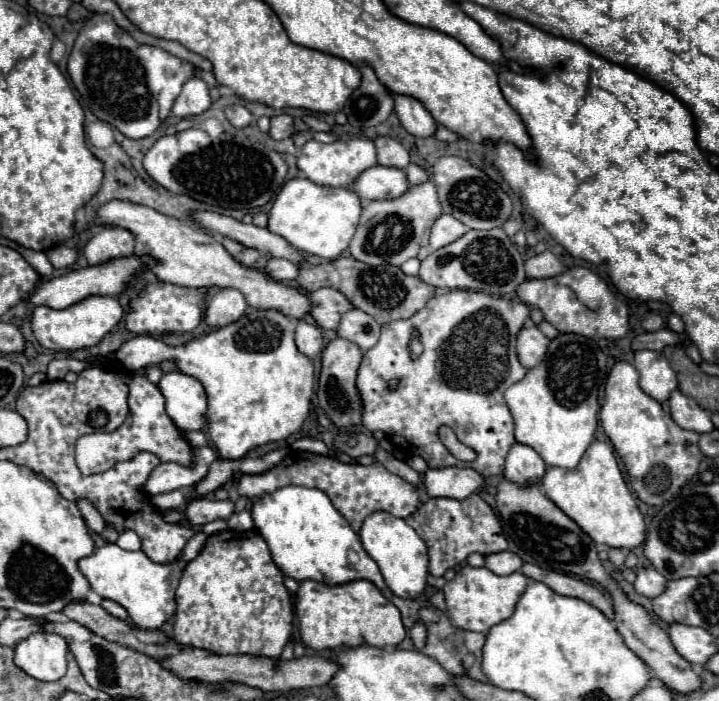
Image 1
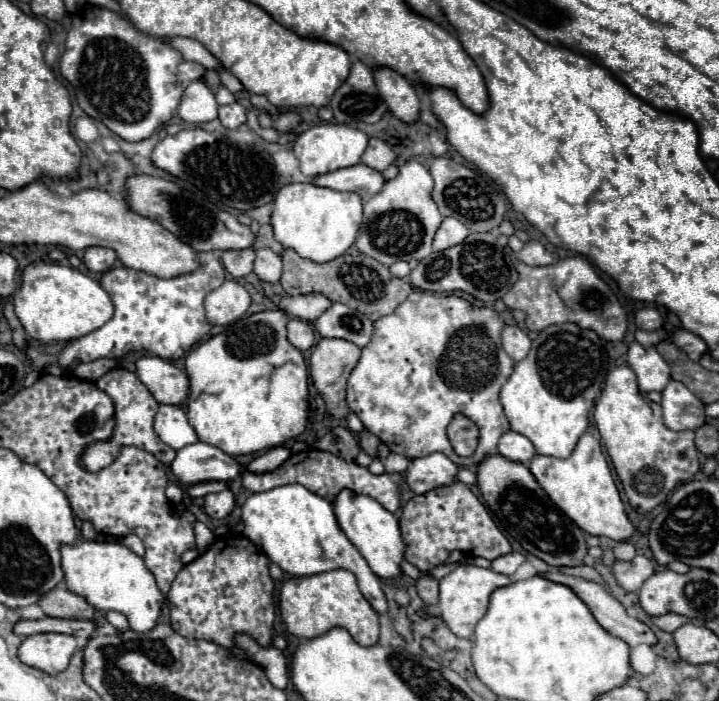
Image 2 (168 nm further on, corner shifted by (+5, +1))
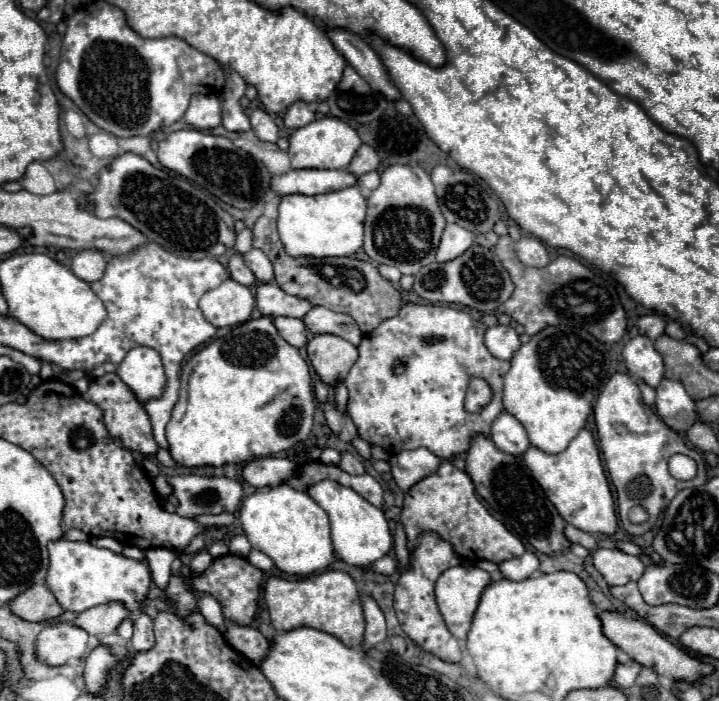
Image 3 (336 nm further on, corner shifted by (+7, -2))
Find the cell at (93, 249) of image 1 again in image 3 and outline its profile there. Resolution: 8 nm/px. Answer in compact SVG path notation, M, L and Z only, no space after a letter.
M96 250L78 252L72 258L72 272L84 282L96 282L106 270L106 256Z

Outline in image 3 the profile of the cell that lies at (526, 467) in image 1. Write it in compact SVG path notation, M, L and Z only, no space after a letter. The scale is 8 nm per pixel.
M502 412L494 424L492 424L492 432L490 432L492 442L496 444L496 448L500 448L506 454L512 456L522 456L528 448L530 448L530 440L526 436L526 430L522 428L522 424L508 412Z

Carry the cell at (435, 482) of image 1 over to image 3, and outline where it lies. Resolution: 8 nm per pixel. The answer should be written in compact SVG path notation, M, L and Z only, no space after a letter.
M416 448L412 452L398 452L390 458L392 478L402 492L408 492L414 484L434 474L440 466L440 458L426 448Z

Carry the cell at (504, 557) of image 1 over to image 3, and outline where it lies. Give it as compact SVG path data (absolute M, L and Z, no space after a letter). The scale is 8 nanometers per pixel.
M524 552L518 558L510 558L498 564L500 574L508 580L524 580L538 570L538 558L532 552Z

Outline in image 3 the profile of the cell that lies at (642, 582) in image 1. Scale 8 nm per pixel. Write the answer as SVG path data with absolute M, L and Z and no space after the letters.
M598 548L592 552L592 558L596 570L604 576L604 580L610 586L624 586L628 582L638 582L646 570L642 558L630 556L620 550Z

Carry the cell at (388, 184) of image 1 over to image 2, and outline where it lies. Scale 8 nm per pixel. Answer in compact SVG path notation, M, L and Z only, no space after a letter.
M358 163L346 169L336 169L334 173L324 173L322 177L314 177L310 183L334 191L354 191L362 199L370 199L374 193L382 189L386 181L378 171L366 169L366 165Z

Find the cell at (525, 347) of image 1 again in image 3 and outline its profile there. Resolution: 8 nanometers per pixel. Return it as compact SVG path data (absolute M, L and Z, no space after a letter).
M498 324L498 326L488 328L486 346L496 358L510 360L518 352L522 342L520 342L520 338L518 338L518 334L516 334L516 330L512 326Z

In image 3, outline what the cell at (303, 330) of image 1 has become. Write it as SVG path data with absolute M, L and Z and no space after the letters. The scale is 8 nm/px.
M280 316L280 318L274 318L274 324L276 324L280 336L282 336L288 344L292 344L294 348L306 346L308 334L306 334L306 326L304 326L302 320L298 320L298 318L282 318L282 316Z

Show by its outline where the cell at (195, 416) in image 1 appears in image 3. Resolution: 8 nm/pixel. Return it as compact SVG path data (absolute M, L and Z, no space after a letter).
M132 348L132 352L128 352L128 356L120 362L116 374L130 386L140 402L148 402L164 394L164 366L160 354L152 348Z

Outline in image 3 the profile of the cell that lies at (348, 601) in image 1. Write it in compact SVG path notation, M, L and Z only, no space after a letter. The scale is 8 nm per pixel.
M326 570L322 574L312 574L302 580L284 580L284 578L268 578L264 588L264 600L268 604L272 626L278 632L290 632L302 626L316 628L340 638L346 646L356 648L364 642L364 614L362 602L358 596L356 582L338 570Z

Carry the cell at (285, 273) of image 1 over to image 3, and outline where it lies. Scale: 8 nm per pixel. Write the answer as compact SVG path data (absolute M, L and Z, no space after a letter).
M252 248L250 252L244 254L244 262L246 266L254 272L258 282L272 282L274 280L274 268L272 262L268 260L268 256L264 252L260 252L258 248Z

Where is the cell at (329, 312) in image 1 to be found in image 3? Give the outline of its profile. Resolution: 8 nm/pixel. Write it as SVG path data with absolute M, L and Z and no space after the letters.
M274 282L258 286L256 304L258 304L258 310L264 316L272 316L272 318L276 318L276 316L304 318L312 310L312 304L308 300L300 300L296 296L288 296Z

